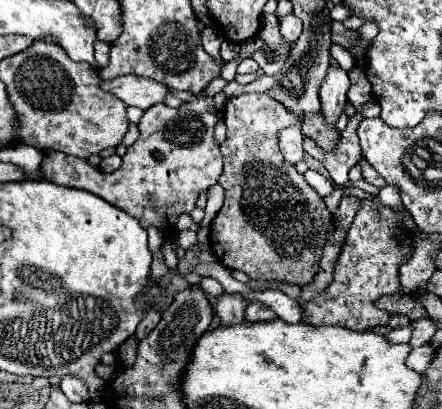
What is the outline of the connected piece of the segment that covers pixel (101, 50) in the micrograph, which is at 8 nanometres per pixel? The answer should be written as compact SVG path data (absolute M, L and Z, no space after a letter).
M96 41L96 43L94 43L94 49L96 49L96 63L98 63L100 67L104 67L104 65L108 63L110 47L112 47L112 43L108 43L108 41Z

